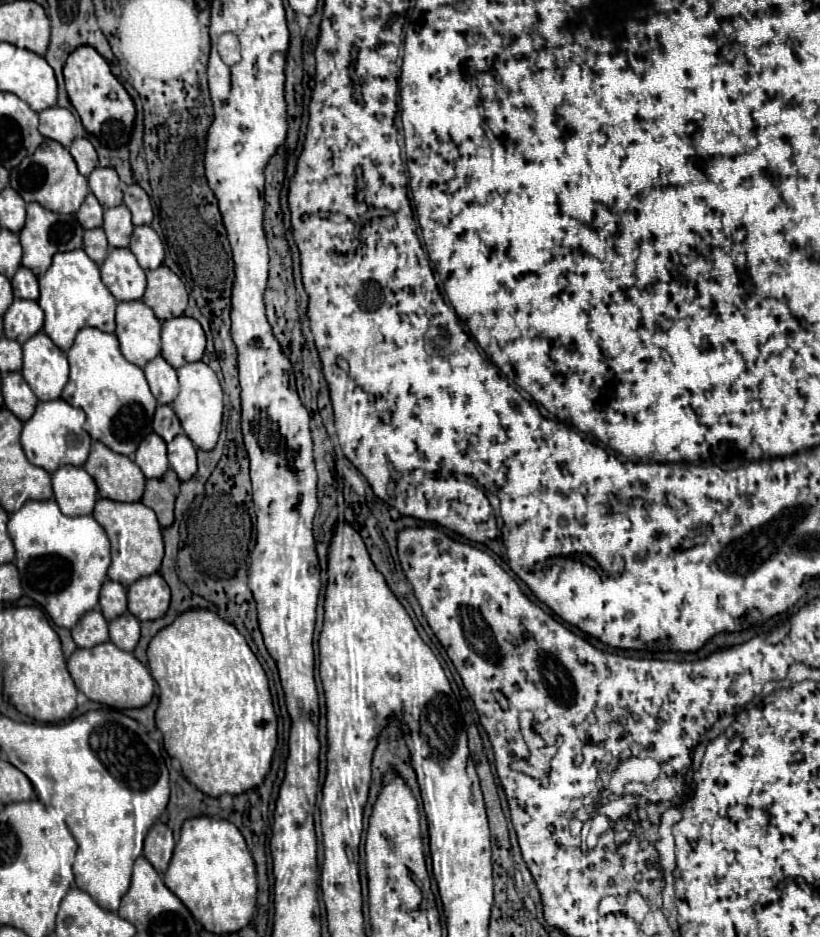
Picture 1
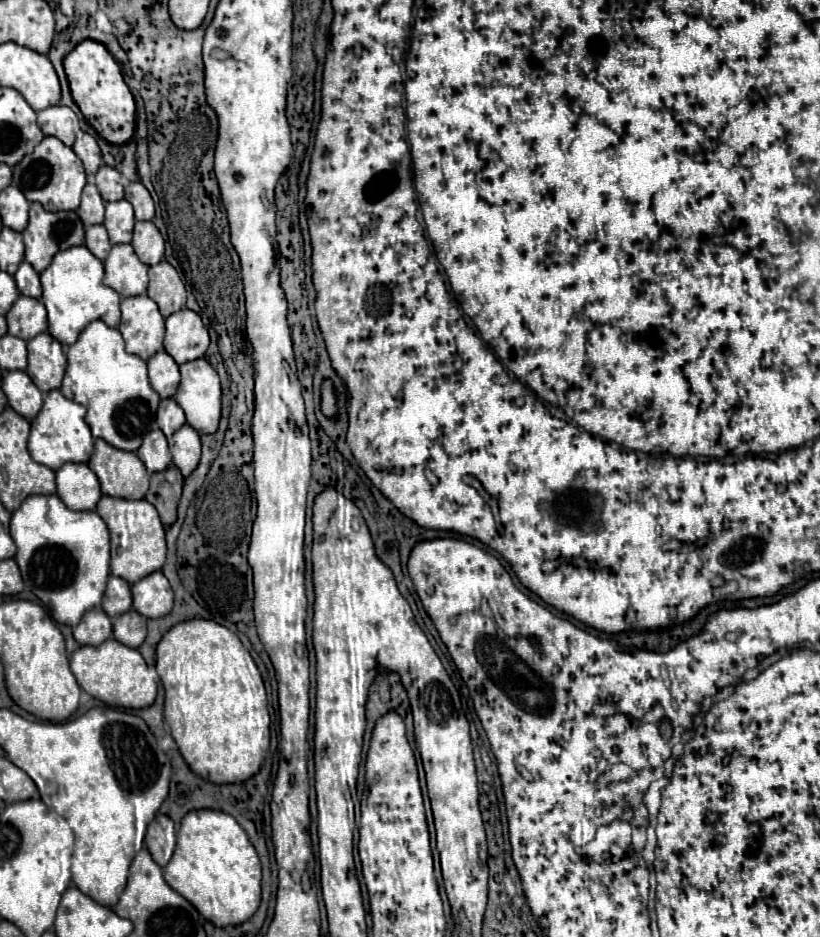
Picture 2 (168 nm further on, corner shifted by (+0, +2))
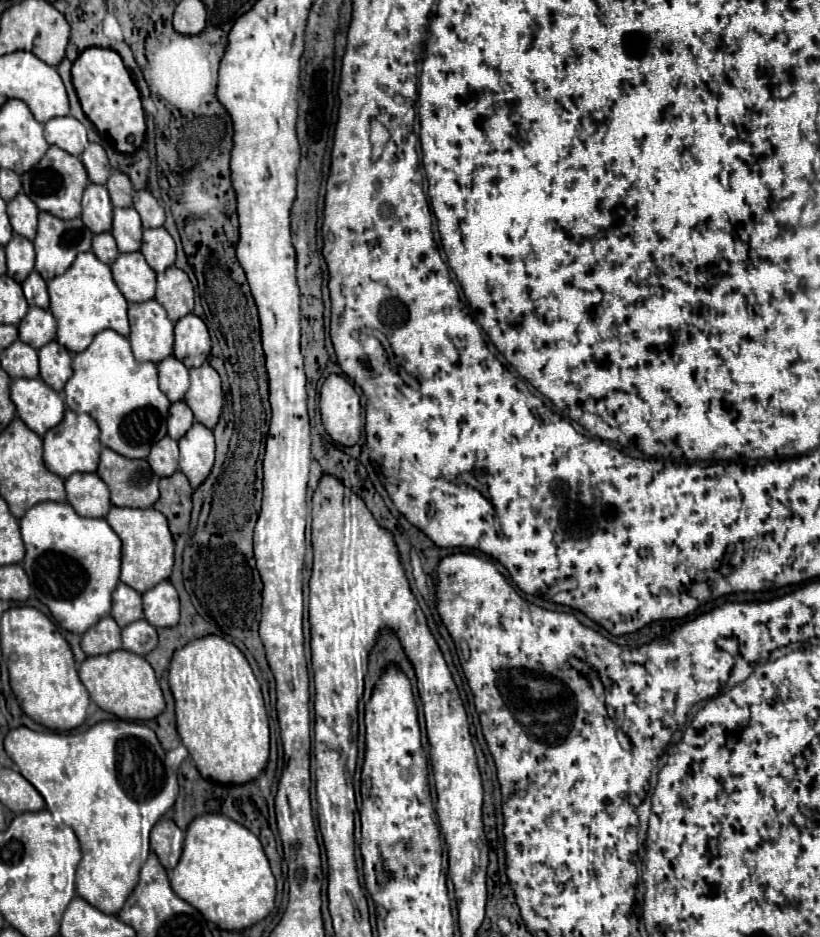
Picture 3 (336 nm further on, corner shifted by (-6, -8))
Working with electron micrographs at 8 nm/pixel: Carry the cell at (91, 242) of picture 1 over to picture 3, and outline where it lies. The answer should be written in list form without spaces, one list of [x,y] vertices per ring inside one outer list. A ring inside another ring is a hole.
[[[111,232],[93,236],[93,254],[105,264],[115,262],[115,258],[119,256],[119,250],[117,250],[117,244],[115,244],[115,238],[111,236]]]

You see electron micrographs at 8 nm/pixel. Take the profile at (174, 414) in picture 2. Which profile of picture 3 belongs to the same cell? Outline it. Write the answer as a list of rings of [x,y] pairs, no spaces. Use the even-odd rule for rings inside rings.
[[[183,400],[171,404],[169,418],[167,418],[167,428],[169,428],[169,436],[173,440],[179,440],[193,426],[193,422],[195,422],[193,412]]]

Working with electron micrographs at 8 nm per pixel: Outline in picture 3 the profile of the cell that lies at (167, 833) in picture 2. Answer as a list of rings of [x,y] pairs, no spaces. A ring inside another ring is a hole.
[[[159,820],[151,832],[151,850],[159,856],[165,870],[173,870],[183,848],[183,832],[173,820]]]

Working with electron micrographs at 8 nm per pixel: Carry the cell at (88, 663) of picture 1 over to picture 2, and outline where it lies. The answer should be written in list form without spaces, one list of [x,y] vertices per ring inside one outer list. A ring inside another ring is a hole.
[[[109,638],[101,646],[81,646],[71,654],[71,672],[77,684],[93,698],[119,708],[147,708],[157,694],[157,682],[135,648]]]

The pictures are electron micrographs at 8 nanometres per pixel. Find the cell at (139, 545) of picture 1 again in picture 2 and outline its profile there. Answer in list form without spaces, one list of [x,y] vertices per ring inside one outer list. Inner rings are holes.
[[[101,496],[95,510],[109,528],[111,534],[111,574],[135,584],[151,572],[161,570],[165,564],[165,530],[157,516],[155,506],[147,500],[123,500]]]

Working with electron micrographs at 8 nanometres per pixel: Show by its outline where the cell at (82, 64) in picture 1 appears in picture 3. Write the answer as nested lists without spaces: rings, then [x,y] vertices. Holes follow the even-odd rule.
[[[87,48],[73,62],[73,86],[87,118],[101,134],[109,134],[115,148],[123,154],[131,154],[141,148],[145,138],[145,112],[141,106],[141,94],[125,68],[121,56],[109,48]]]

